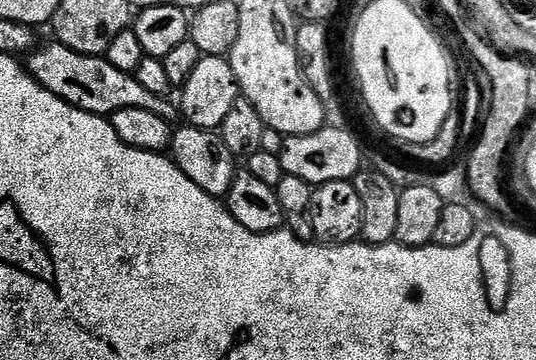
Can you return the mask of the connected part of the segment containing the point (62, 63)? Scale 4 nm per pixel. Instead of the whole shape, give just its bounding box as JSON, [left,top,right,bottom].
[27,44,178,124]

